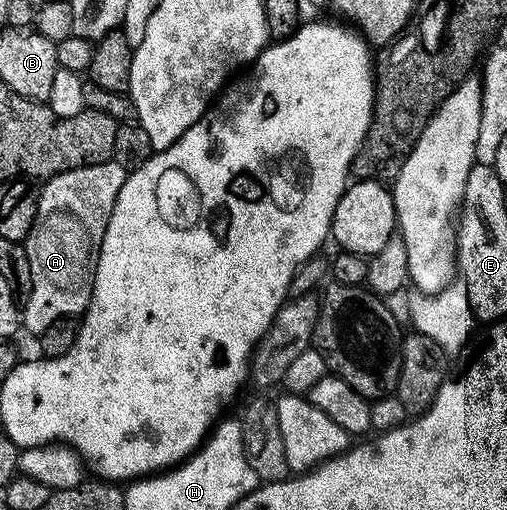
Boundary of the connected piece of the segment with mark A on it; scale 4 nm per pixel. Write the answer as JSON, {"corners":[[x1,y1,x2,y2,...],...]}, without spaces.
{"corners":[[109,160,75,170,67,170,40,184,37,192,37,212,28,237,23,240,27,249,27,261,31,261,31,293,24,300,21,322,24,330,39,337,43,329,55,325,55,321,84,316,93,296,93,282,97,272,97,258,101,252,103,233,111,217,119,190,125,184,128,168]]}

